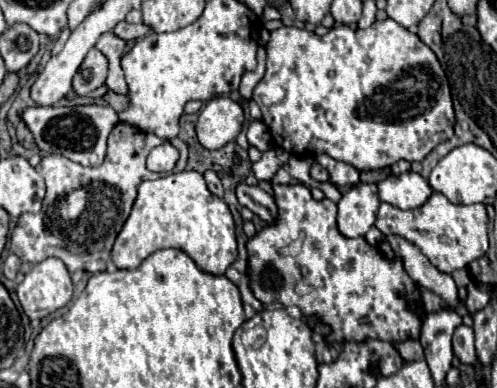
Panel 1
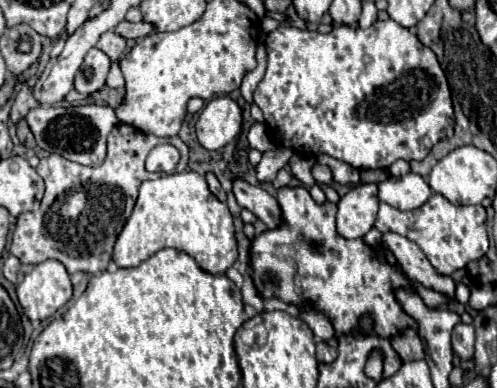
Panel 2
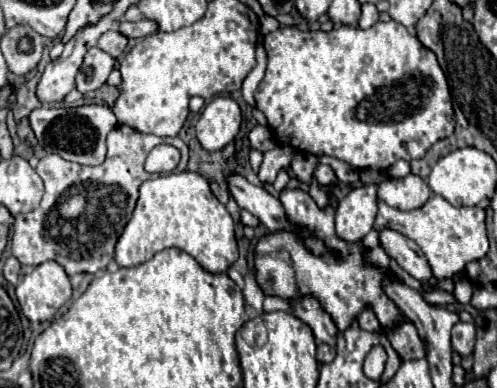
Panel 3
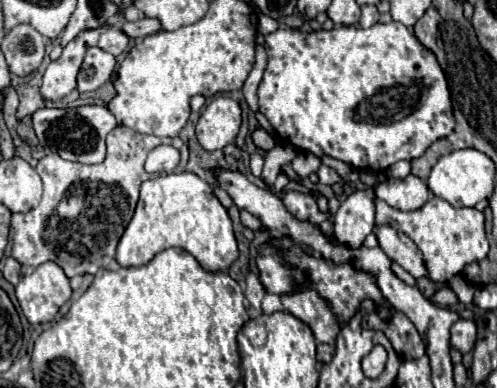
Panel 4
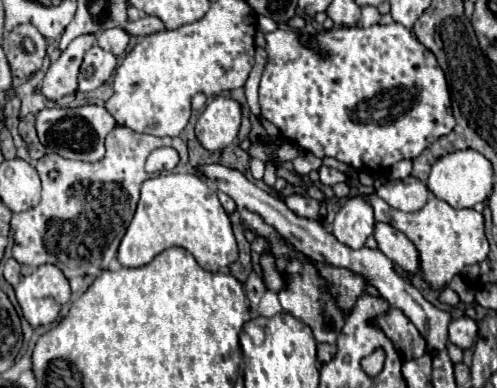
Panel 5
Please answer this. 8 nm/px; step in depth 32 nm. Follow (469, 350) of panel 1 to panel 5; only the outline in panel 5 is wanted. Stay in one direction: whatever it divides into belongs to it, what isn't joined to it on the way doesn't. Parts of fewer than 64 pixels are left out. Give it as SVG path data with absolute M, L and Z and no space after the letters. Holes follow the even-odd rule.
M466 316L452 320L448 328L450 342L464 351L474 345L477 333L478 327L475 320Z

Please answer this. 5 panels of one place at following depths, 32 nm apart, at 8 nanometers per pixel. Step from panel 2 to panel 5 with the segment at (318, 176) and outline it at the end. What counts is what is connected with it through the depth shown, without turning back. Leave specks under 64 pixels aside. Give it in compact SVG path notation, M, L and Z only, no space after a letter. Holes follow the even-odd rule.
M320 166L318 174L320 174L320 182L326 184L326 186L334 186L334 184L338 184L338 182L346 182L346 180L348 180L342 172L338 172L338 170L334 170L334 168L328 168L328 166Z

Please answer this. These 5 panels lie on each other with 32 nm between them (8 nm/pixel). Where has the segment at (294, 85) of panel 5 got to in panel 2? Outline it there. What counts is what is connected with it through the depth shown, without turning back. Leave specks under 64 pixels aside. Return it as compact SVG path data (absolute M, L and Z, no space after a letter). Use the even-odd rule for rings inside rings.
M394 20L376 22L366 30L334 26L328 34L280 26L268 34L266 52L268 68L254 90L254 102L262 110L270 132L286 148L328 154L358 170L368 170L388 168L400 158L408 162L422 160L434 144L454 134L450 88L436 54Z

